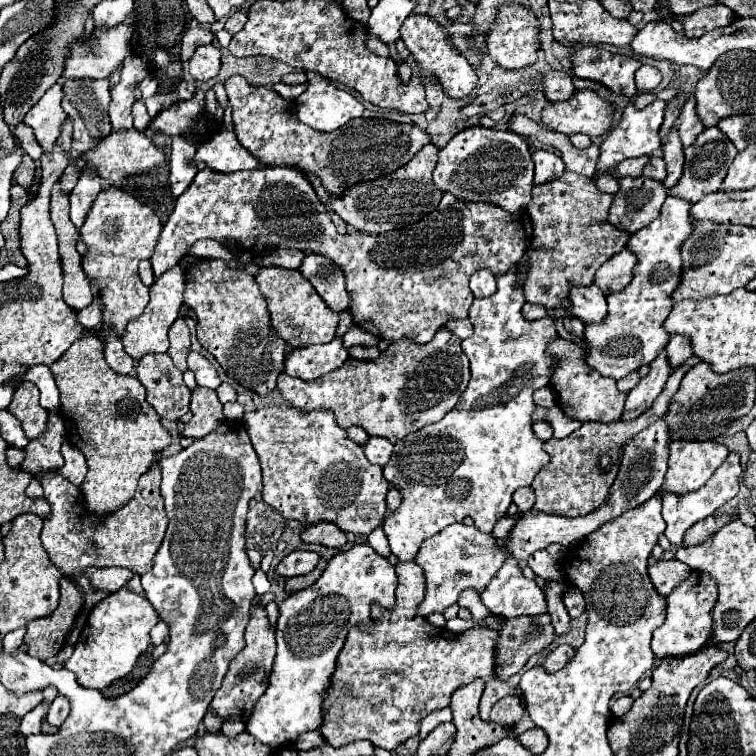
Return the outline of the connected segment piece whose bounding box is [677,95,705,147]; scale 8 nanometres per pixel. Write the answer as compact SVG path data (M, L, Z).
M689 95L685 107L681 109L679 127L677 127L683 147L691 147L691 143L697 139L697 135L699 135L703 129L705 129L705 127L703 127L703 123L699 121L699 117L697 117L697 113L695 113L695 99L693 99L693 95Z

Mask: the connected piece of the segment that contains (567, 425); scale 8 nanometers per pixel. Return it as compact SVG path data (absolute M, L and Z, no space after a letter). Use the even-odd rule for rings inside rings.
M565 415L561 419L555 419L555 425L553 425L553 437L567 437L571 435L575 429L579 429L581 423L575 421L575 419L567 419Z

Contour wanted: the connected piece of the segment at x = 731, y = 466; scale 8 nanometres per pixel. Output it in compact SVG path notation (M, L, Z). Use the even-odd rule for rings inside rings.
M731 453L725 463L711 475L711 479L697 491L687 493L687 495L663 495L663 519L667 523L665 529L665 537L673 543L673 545L681 545L683 543L683 535L685 531L695 525L697 521L713 515L723 503L727 503L729 499L733 499L739 493L739 477L741 477L741 465L739 465L739 455Z

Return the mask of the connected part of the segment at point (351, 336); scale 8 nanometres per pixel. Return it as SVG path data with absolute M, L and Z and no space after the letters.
M353 325L353 327L343 335L343 345L345 345L347 349L351 349L351 347L355 347L355 345L361 345L361 347L377 347L377 343L379 343L379 337L363 331L363 329L357 327L357 325Z

